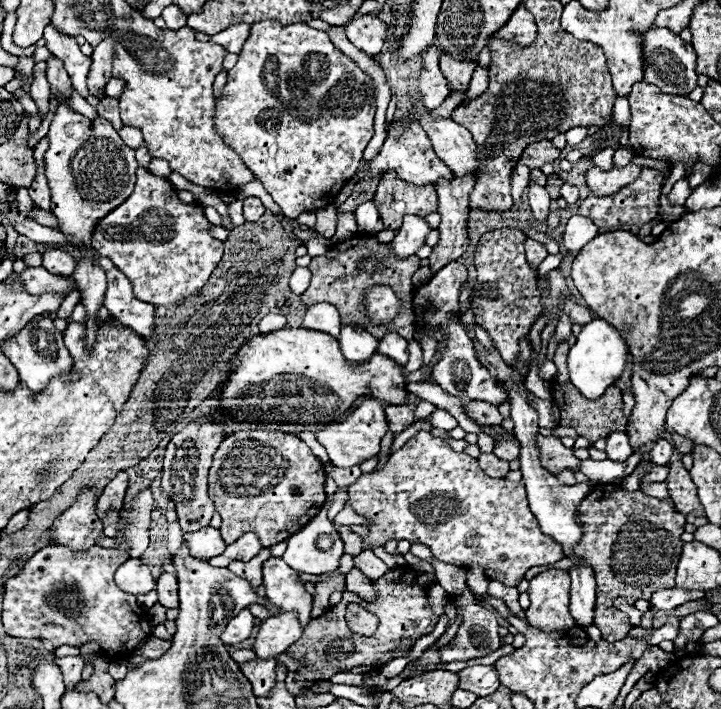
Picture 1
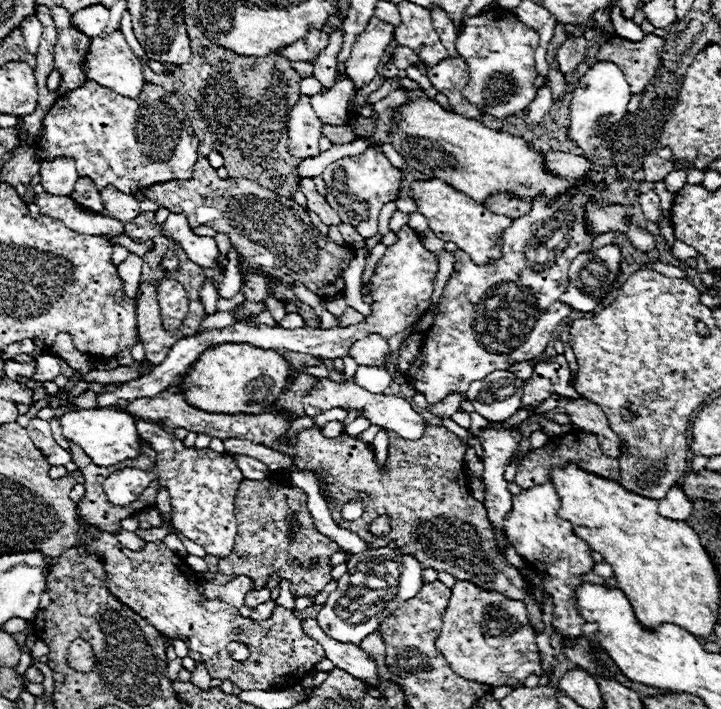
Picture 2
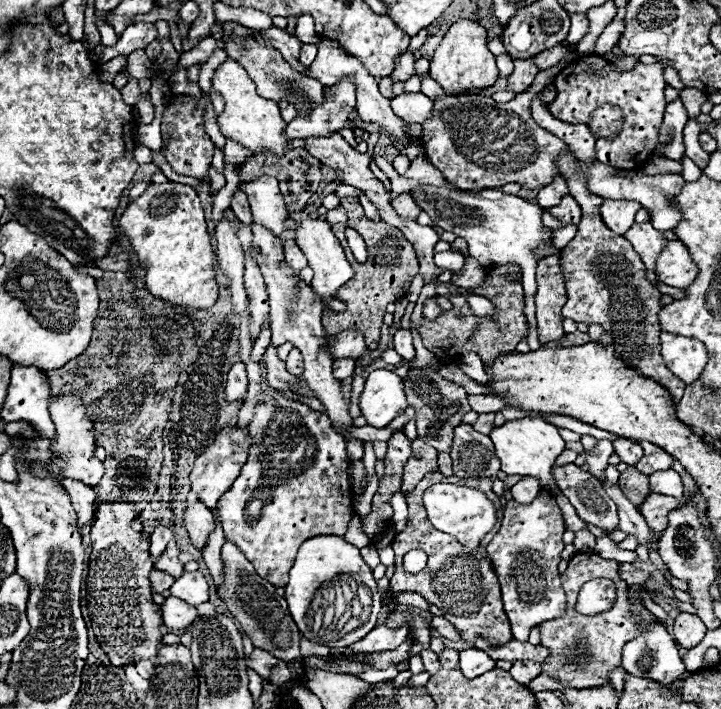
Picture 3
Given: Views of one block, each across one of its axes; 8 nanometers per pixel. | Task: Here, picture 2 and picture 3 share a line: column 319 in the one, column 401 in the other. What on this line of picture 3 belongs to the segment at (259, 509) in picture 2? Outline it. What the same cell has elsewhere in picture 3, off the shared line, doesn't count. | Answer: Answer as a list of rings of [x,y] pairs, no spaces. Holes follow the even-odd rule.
[[[440,472],[428,473],[414,488],[408,497],[408,522],[404,530],[394,538],[392,548],[396,552],[396,572],[390,580],[390,588],[400,592],[418,592],[422,594],[430,604],[438,606],[444,612],[444,618],[450,620],[456,630],[460,632],[462,640],[472,642],[476,636],[486,638],[490,644],[504,644],[512,640],[508,616],[502,608],[502,594],[500,594],[500,582],[492,570],[492,562],[486,556],[486,546],[497,534],[503,517],[504,509],[501,507],[500,498],[492,490],[493,481],[490,478],[458,478],[456,476],[446,477]],[[435,483],[452,483],[462,486],[477,488],[484,492],[489,500],[498,510],[496,513],[497,523],[482,540],[480,546],[474,550],[466,550],[454,536],[442,534],[434,530],[426,518],[427,513],[422,503],[422,496],[426,489]],[[412,548],[420,548],[428,554],[428,564],[420,574],[406,574],[402,570],[402,558]]]

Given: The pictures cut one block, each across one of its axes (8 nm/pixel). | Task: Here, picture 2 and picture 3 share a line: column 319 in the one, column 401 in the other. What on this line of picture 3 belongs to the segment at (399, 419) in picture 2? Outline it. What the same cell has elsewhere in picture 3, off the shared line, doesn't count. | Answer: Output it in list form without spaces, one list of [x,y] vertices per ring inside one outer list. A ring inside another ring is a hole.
[[[384,368],[370,372],[358,404],[370,426],[386,428],[408,406],[402,378]]]

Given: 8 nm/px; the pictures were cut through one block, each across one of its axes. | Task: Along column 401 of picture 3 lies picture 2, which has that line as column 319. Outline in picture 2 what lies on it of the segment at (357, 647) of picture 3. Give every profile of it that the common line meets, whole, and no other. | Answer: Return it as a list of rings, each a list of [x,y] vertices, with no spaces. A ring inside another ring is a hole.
[[[306,618],[302,620],[302,630],[314,638],[326,652],[326,658],[334,662],[334,666],[350,672],[354,678],[362,678],[368,684],[376,684],[378,682],[378,674],[376,674],[376,664],[372,658],[368,658],[356,644],[344,644],[344,642],[334,642],[334,638],[328,638],[318,622],[314,618]]]

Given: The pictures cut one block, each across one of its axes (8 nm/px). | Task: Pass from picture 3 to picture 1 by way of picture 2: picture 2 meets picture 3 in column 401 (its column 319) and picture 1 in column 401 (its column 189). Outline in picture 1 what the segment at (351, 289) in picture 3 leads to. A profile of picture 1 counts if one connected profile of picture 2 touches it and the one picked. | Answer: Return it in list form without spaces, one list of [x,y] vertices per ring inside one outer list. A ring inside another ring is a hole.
[[[384,174],[374,194],[374,202],[380,210],[384,226],[398,228],[406,214],[422,214],[424,218],[434,212],[438,198],[432,184],[416,186],[402,182],[396,174]]]

